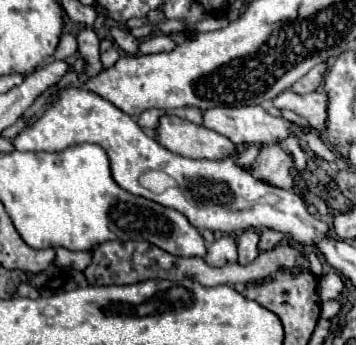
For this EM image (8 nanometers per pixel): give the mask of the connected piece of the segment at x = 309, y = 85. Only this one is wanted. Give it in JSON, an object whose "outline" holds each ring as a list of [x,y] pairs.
{"outline":[[[322,62],[316,68],[312,68],[304,78],[300,78],[290,90],[296,92],[296,94],[310,94],[310,92],[314,92],[314,90],[318,90],[322,86],[326,72],[328,72],[328,64]]]}

